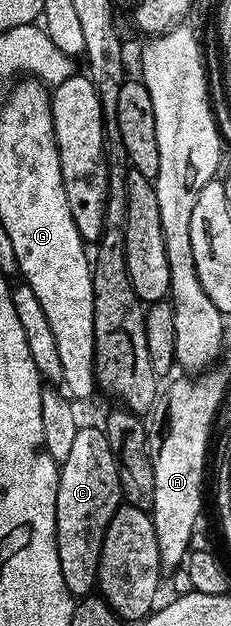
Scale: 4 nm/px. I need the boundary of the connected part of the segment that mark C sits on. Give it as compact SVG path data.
M78 427L75 442L59 466L57 477L57 571L63 574L66 593L84 598L97 588L103 538L111 518L123 503L117 459L111 454L111 446L107 446L107 438L100 427Z

